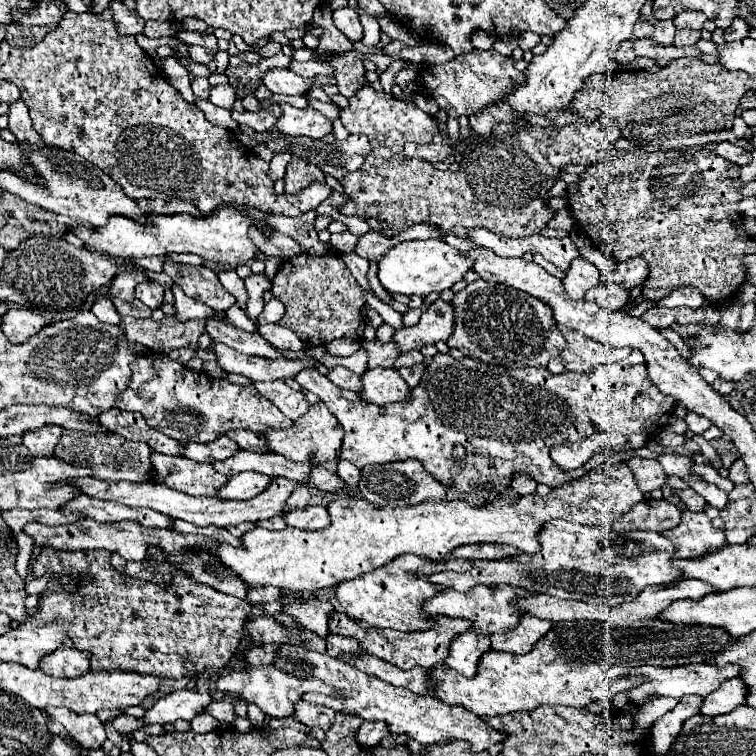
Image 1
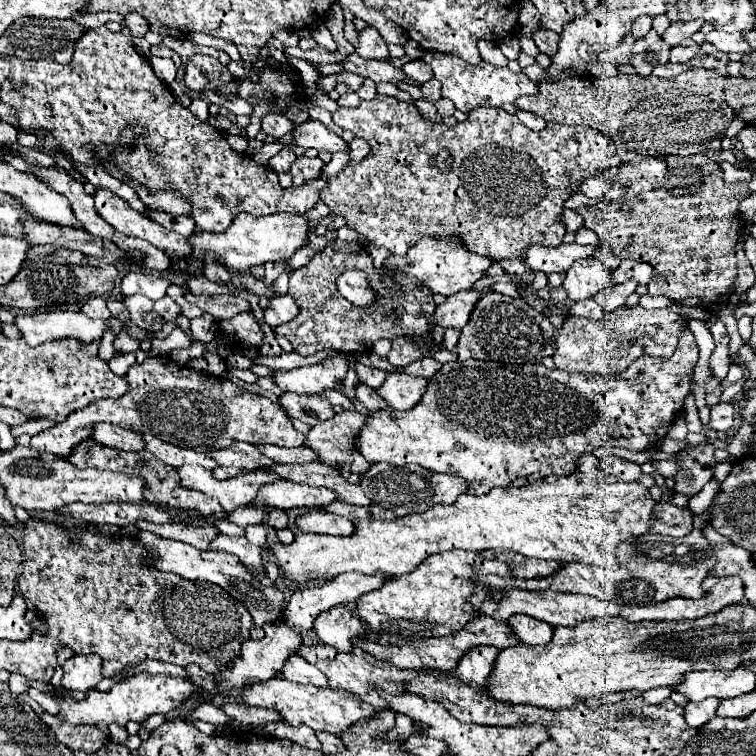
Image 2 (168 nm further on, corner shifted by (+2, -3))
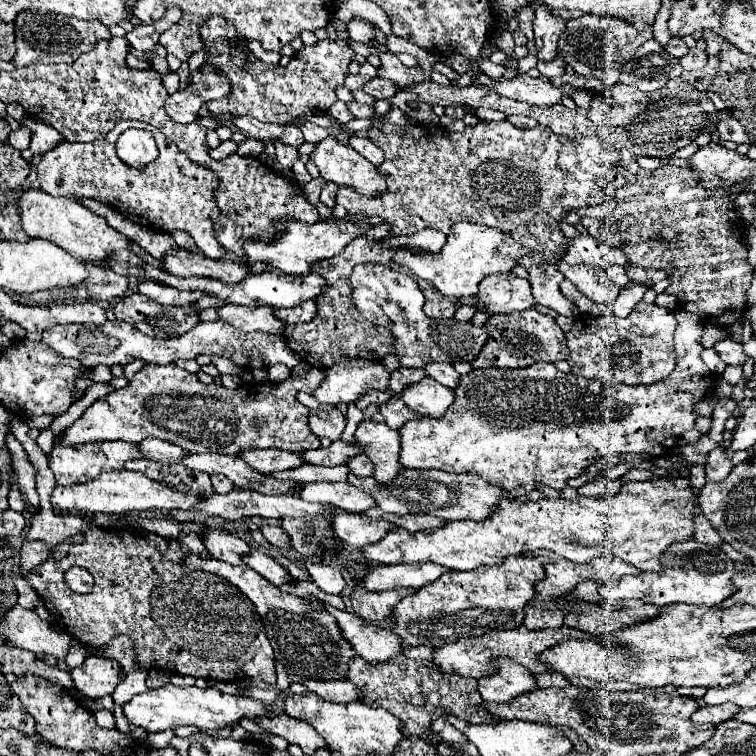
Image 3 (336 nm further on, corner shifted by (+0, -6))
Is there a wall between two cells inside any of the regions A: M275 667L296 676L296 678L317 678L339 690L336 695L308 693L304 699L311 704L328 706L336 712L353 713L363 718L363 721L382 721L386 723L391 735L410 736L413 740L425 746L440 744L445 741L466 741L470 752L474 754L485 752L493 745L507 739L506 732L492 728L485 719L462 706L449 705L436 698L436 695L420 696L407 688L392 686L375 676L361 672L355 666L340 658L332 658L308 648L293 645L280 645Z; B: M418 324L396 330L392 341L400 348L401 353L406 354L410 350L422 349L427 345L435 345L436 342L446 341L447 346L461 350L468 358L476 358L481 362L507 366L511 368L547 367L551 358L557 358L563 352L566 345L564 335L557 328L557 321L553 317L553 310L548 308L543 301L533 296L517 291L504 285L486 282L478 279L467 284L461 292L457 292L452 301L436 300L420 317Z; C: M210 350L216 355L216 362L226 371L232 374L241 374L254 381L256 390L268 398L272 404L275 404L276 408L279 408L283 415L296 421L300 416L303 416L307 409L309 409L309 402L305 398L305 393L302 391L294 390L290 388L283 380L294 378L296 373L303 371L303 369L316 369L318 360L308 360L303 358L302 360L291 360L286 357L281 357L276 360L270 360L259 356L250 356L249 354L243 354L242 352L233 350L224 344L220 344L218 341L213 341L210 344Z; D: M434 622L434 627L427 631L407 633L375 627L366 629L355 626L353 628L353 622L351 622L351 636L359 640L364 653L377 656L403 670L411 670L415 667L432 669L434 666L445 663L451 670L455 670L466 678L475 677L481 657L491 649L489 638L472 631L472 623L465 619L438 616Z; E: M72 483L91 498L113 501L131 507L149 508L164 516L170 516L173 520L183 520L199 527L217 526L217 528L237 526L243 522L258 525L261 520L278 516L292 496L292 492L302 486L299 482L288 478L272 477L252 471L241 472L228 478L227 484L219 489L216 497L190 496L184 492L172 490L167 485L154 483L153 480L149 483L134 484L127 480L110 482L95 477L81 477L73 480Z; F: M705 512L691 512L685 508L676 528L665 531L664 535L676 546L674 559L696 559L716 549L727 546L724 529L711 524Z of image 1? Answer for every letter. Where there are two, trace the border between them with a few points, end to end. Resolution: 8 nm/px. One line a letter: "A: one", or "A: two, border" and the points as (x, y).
A: one
B: two, border (452, 301), (454, 323), (447, 340)
C: two, border (254, 381), (274, 379), (282, 381)
D: two, border (471, 631), (464, 631), (450, 643), (448, 656), (444, 662)
E: two, border (274, 477), (265, 489), (249, 499), (236, 500), (216, 497)
F: one

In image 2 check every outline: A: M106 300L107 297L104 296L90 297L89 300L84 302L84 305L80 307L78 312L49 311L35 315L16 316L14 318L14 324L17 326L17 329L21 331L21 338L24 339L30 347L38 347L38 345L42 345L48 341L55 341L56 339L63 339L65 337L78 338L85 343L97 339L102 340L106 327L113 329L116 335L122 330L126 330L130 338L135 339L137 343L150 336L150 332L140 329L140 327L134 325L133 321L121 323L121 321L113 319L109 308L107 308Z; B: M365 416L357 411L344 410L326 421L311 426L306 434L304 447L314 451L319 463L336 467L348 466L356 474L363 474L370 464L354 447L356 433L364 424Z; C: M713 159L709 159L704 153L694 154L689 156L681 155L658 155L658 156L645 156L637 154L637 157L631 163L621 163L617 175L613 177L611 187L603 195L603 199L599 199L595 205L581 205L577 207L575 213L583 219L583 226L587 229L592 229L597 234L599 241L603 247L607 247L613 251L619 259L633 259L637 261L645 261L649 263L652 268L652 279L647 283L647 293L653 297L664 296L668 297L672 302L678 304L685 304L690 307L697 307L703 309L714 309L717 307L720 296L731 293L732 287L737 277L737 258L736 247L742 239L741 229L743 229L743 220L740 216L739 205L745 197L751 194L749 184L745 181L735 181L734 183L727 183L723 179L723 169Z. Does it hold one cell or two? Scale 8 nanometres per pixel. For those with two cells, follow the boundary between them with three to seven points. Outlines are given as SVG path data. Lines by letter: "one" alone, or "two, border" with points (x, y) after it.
A: two, border (79, 311), (90, 317), (102, 320), (111, 317)
B: one
C: one

